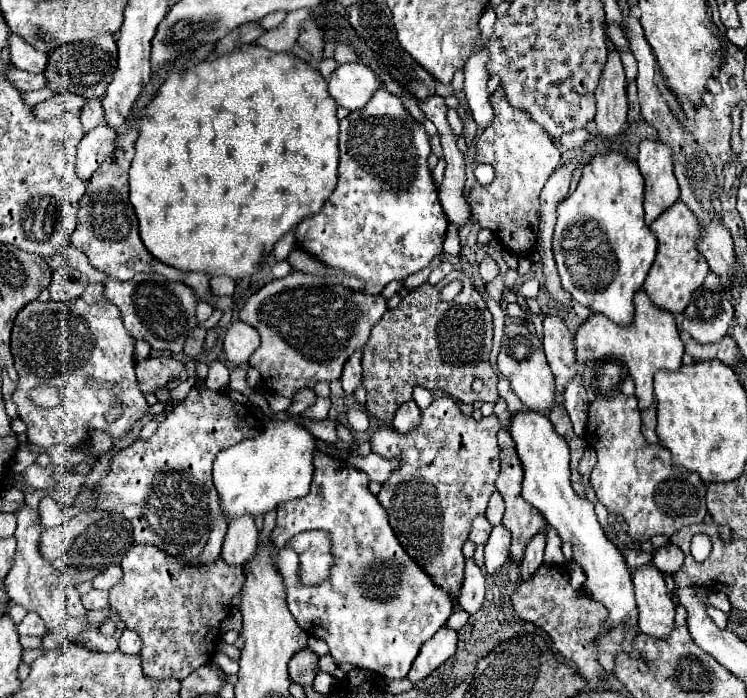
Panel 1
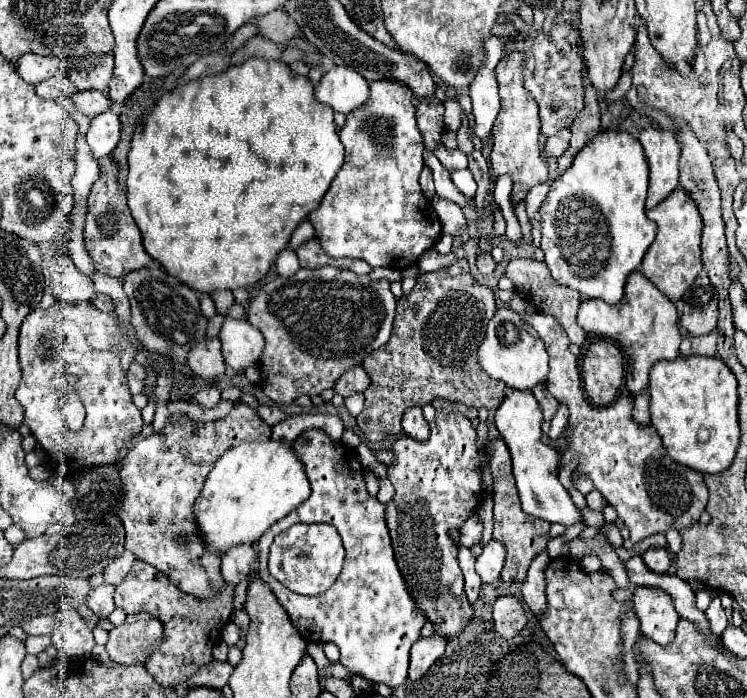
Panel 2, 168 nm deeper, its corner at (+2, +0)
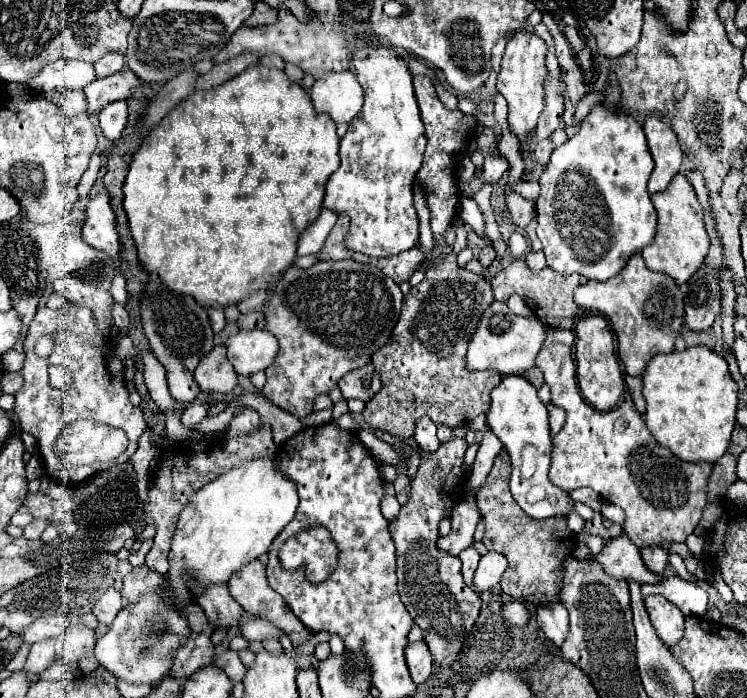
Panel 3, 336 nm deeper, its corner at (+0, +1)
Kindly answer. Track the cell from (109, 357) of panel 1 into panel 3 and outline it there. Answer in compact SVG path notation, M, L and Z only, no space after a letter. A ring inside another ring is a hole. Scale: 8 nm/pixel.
M68 305L68 315L42 307L38 309L36 319L30 323L28 337L24 341L24 349L26 349L26 363L22 367L24 385L16 393L14 415L20 423L20 429L36 437L48 475L56 481L77 485L116 463L128 461L128 457L138 447L140 435L146 429L142 411L136 409L128 399L128 391L124 387L124 375L122 375L124 373L122 359L108 353L106 347L110 347L106 339L102 339L100 333L94 331L92 313L76 305ZM40 333L54 337L54 353L50 357L40 357L34 353ZM80 417L90 417L122 429L130 441L128 449L118 459L98 461L98 463L72 465L58 459L52 451L52 443L46 441L46 433L60 433L72 419L80 419Z

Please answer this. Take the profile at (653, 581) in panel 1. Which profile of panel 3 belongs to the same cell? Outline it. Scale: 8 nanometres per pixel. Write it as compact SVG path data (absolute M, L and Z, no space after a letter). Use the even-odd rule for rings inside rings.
M648 595L644 599L644 603L646 603L646 611L650 615L650 621L652 621L658 637L668 647L678 643L684 635L682 611L676 605L672 605L668 599L664 599L662 595Z

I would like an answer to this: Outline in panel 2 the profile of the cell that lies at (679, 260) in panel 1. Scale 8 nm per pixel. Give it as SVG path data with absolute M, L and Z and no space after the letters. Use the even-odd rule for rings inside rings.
M674 190L670 198L660 202L654 210L646 212L652 222L658 224L658 234L652 246L648 248L644 260L642 260L642 274L658 286L662 294L666 294L672 302L680 300L684 292L692 286L700 270L704 268L700 258L700 234L702 234L702 218L698 214L698 208L690 198L686 198L684 190Z

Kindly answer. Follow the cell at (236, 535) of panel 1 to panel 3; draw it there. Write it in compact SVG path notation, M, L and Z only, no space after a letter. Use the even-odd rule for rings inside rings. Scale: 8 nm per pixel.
M252 561L248 563L240 573L234 573L232 575L232 581L228 583L228 589L230 589L230 595L242 605L242 609L254 617L260 617L260 619L266 619L266 621L272 621L276 627L280 627L292 641L294 647L300 647L304 645L310 637L314 637L314 633L310 629L304 627L304 623L292 613L292 609L284 603L284 599L268 587L268 579L266 579L266 567L260 563L260 561Z

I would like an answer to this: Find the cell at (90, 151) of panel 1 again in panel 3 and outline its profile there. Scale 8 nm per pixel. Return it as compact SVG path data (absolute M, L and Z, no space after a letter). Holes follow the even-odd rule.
M124 99L114 101L100 111L100 127L110 141L120 139L126 123L128 123L128 103Z

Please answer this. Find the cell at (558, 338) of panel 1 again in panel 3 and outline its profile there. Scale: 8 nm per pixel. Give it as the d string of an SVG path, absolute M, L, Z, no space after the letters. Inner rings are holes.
M562 343L544 347L536 357L536 367L544 373L544 379L552 389L552 403L556 403L558 407L566 411L566 423L562 431L554 437L550 481L564 491L572 491L576 487L592 487L604 501L610 501L622 507L626 513L624 533L640 549L648 545L686 541L686 537L698 525L702 511L708 503L706 485L708 485L708 477L712 473L714 463L708 463L708 461L686 463L678 459L676 455L672 455L670 449L658 445L658 441L650 435L642 415L636 411L632 401L622 401L622 405L618 405L616 409L608 413L596 411L594 407L590 407L580 395L576 365L572 359L572 347L562 345Z

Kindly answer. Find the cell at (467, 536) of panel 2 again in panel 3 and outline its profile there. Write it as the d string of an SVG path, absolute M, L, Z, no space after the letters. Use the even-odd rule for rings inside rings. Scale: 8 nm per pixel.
M468 493L456 503L456 507L452 509L450 521L452 521L450 535L438 537L436 545L442 553L458 555L462 549L472 545L472 535L474 535L474 529L480 521L480 515L478 515L478 509L474 503L474 495Z

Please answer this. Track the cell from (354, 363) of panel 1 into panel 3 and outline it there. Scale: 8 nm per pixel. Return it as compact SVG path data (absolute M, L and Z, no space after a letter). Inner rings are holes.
M368 363L360 369L354 369L352 373L346 373L346 377L340 379L338 387L346 399L368 401L370 397L374 397L380 391L382 385L380 385L378 371L374 369L372 363Z

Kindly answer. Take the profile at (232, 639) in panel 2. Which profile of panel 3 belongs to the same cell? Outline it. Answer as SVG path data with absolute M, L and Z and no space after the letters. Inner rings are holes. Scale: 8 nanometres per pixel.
M248 617L244 621L244 625L240 627L240 633L250 641L280 639L280 635L282 635L282 631L276 625L272 625L270 621L264 621L264 619L256 619L256 617Z

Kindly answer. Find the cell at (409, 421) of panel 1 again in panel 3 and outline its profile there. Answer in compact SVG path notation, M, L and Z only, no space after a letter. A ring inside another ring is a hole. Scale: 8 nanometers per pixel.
M422 417L416 423L416 435L414 435L414 439L420 445L420 449L428 451L428 453L434 453L440 447L440 441L436 437L436 425L432 421L428 421L428 417Z

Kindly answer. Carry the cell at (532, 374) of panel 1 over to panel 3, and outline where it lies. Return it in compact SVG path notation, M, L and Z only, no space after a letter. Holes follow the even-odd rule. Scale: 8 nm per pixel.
M494 301L480 317L480 325L468 343L468 369L496 369L502 375L522 375L526 369L534 367L536 355L542 347L546 327L538 317L518 317L514 315L506 303Z

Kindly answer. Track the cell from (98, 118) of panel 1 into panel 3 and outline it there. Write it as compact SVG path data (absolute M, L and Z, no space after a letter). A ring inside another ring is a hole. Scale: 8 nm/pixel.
M117 262L115 265L115 275L110 287L110 292L114 297L115 301L125 305L128 301L128 293L126 290L126 280L120 271L120 263ZM119 266L119 270L118 270Z

